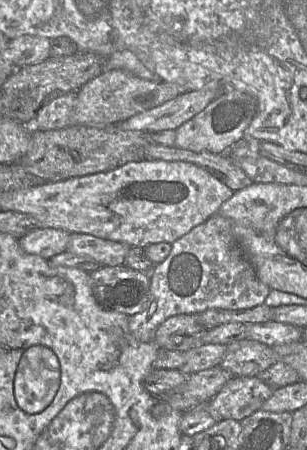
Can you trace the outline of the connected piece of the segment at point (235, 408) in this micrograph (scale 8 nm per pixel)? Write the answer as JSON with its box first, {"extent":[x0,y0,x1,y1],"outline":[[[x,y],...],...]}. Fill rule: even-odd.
{"extent":[208,376,274,422],"outline":[[[257,376],[232,377],[208,403],[216,422],[225,419],[242,421],[272,395],[274,389]]]}

